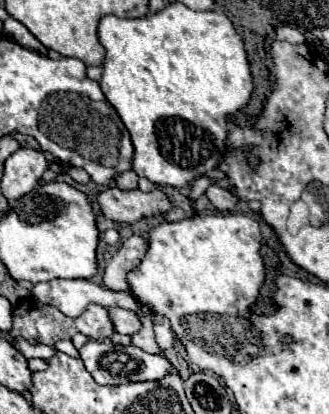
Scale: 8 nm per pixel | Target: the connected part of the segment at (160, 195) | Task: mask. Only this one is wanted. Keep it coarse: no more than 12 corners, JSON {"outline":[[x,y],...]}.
{"outline":[[110,187],[98,203],[108,219],[130,225],[172,207],[162,189]]}

